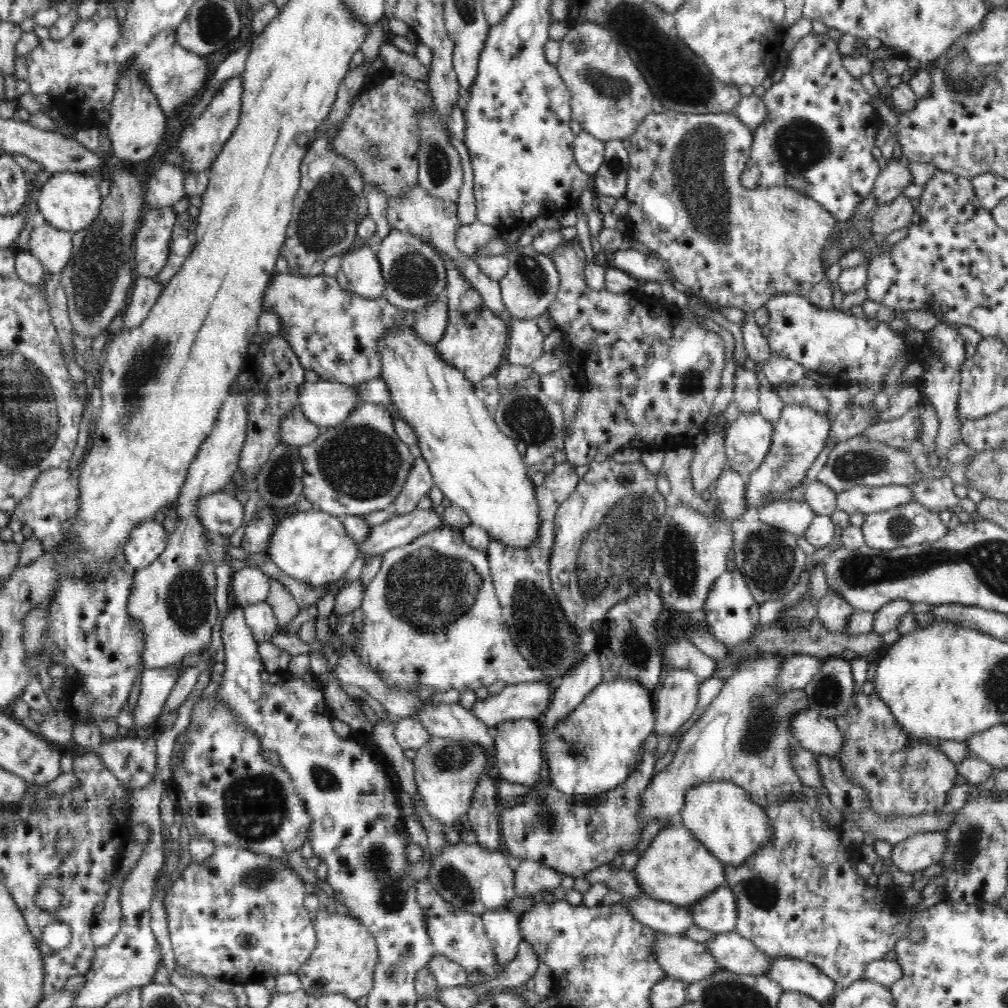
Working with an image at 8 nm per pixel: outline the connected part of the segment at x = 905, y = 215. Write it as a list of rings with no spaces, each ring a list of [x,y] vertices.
[[[900,194],[892,202],[882,204],[872,211],[869,218],[872,232],[884,236],[894,232],[894,230],[906,228],[913,217],[914,211],[915,208],[912,207],[911,199]]]

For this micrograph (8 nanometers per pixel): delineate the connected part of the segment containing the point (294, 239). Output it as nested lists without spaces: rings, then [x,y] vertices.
[[[334,124],[325,135],[315,138],[308,146],[300,164],[300,188],[295,194],[294,210],[286,228],[281,257],[288,261],[287,273],[294,276],[318,276],[332,256],[348,253],[356,242],[360,220],[368,213],[364,197],[364,177],[350,160],[334,151],[332,140],[343,124]]]

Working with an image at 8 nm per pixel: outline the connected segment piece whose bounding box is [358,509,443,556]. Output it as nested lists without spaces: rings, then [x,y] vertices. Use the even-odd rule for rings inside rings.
[[[434,509],[412,511],[403,516],[395,515],[384,524],[375,526],[370,537],[360,543],[358,556],[382,555],[391,548],[408,544],[418,536],[443,526],[443,519]]]

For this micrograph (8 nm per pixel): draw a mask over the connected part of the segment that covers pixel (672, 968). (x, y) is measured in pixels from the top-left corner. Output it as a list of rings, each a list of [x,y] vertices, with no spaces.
[[[657,932],[655,960],[667,977],[696,983],[712,977],[721,970],[705,944],[685,936]]]

